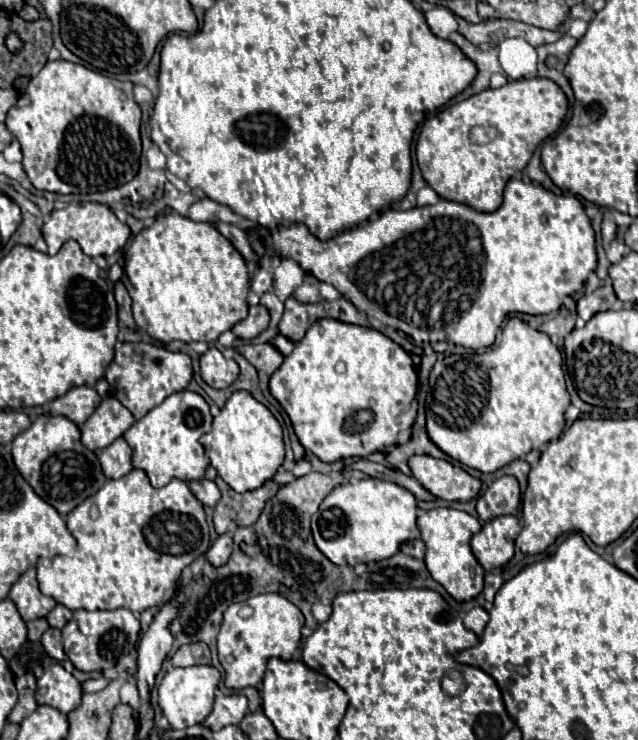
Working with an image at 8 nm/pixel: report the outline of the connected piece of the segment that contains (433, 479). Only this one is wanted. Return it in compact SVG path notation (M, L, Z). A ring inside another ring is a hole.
M412 456L408 464L412 476L440 500L466 502L476 498L480 492L480 480L470 476L460 466L450 464L448 460L438 460L432 456Z

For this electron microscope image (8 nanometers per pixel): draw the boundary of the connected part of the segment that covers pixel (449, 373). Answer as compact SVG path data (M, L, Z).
M510 318L502 330L502 340L498 346L486 350L484 354L452 354L446 356L442 362L438 362L432 372L430 372L430 398L426 398L426 428L428 428L428 436L430 440L448 456L452 456L454 460L458 460L460 464L466 464L470 468L476 468L480 472L496 472L502 466L514 462L516 458L524 458L530 450L540 448L542 444L548 444L550 440L556 440L562 430L564 430L564 412L570 406L570 394L566 390L566 382L564 382L564 370L562 370L562 354L560 350L550 342L548 334L530 328L526 322L522 322L520 318Z

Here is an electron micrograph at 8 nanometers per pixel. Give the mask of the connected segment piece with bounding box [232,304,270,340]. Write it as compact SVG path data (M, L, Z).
M258 304L258 306L250 306L250 314L246 320L238 322L232 332L238 336L238 338L244 338L244 340L250 340L250 338L256 338L260 332L264 332L268 328L268 322L270 322L270 314L268 310Z

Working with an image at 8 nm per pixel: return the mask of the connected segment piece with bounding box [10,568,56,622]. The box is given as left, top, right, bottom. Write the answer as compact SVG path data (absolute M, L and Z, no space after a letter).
M28 568L28 572L20 576L20 580L10 590L10 600L16 604L20 616L26 622L44 618L56 606L54 598L44 596L40 592L38 580L36 580L36 568Z

